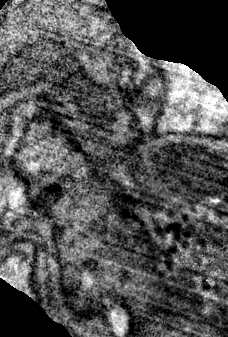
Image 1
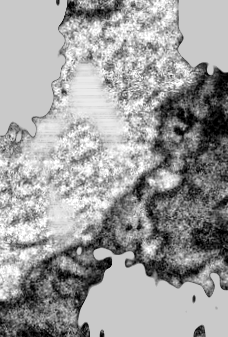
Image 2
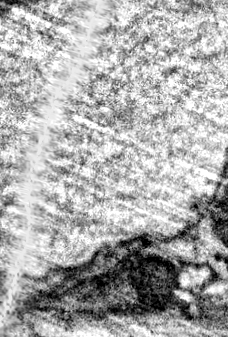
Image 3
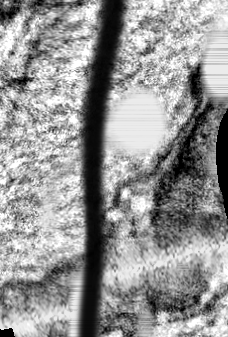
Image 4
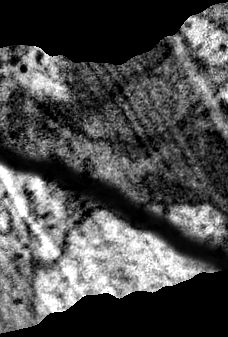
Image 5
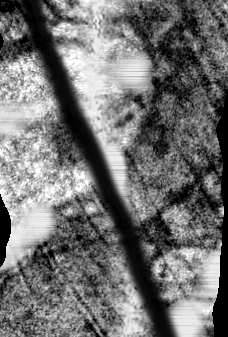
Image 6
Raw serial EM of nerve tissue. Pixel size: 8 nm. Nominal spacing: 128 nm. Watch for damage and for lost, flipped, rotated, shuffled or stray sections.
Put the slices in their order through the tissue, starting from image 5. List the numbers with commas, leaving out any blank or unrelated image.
5, 1, 6, 2, 4, 3

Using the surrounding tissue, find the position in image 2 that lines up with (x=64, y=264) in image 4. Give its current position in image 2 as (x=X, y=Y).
(x=46, y=277)

